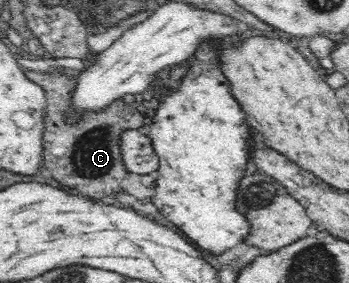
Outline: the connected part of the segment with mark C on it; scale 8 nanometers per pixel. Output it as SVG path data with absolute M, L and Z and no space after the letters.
M59 68L43 71L25 69L27 80L37 84L46 93L48 105L45 113L45 131L43 143L43 170L49 171L51 177L63 187L77 189L79 193L91 199L111 197L123 191L123 179L131 177L131 172L123 164L121 137L131 129L142 130L144 112L123 101L123 96L115 98L98 110L81 110L78 120L69 120L72 93L78 83L78 73Z

